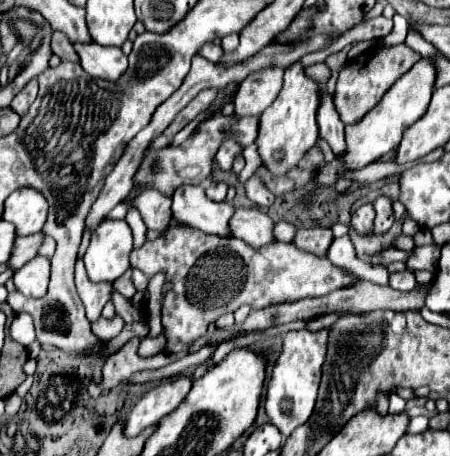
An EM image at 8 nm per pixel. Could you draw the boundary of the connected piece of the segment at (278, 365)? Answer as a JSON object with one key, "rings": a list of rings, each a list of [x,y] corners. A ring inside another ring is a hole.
{"rings":[[[307,328],[291,330],[283,338],[283,350],[273,366],[273,376],[269,380],[265,400],[269,422],[275,424],[283,436],[289,436],[297,426],[305,424],[315,408],[319,378],[323,376],[323,364],[327,360],[327,340],[329,328],[317,332],[311,332]]]}

